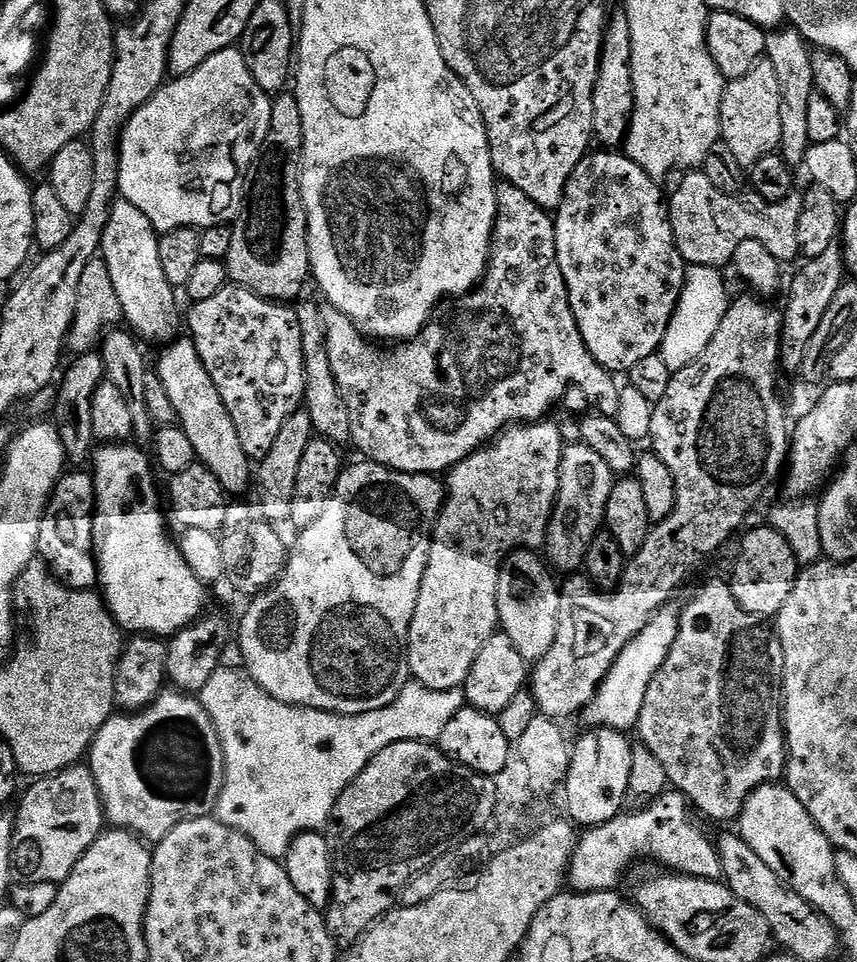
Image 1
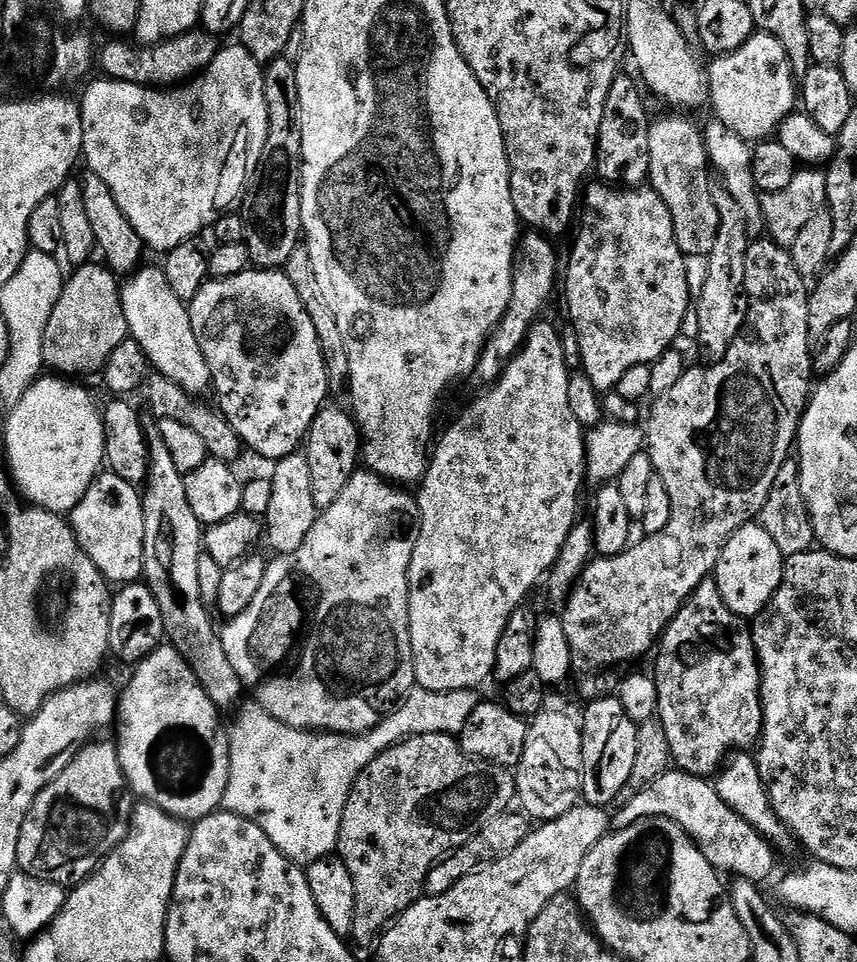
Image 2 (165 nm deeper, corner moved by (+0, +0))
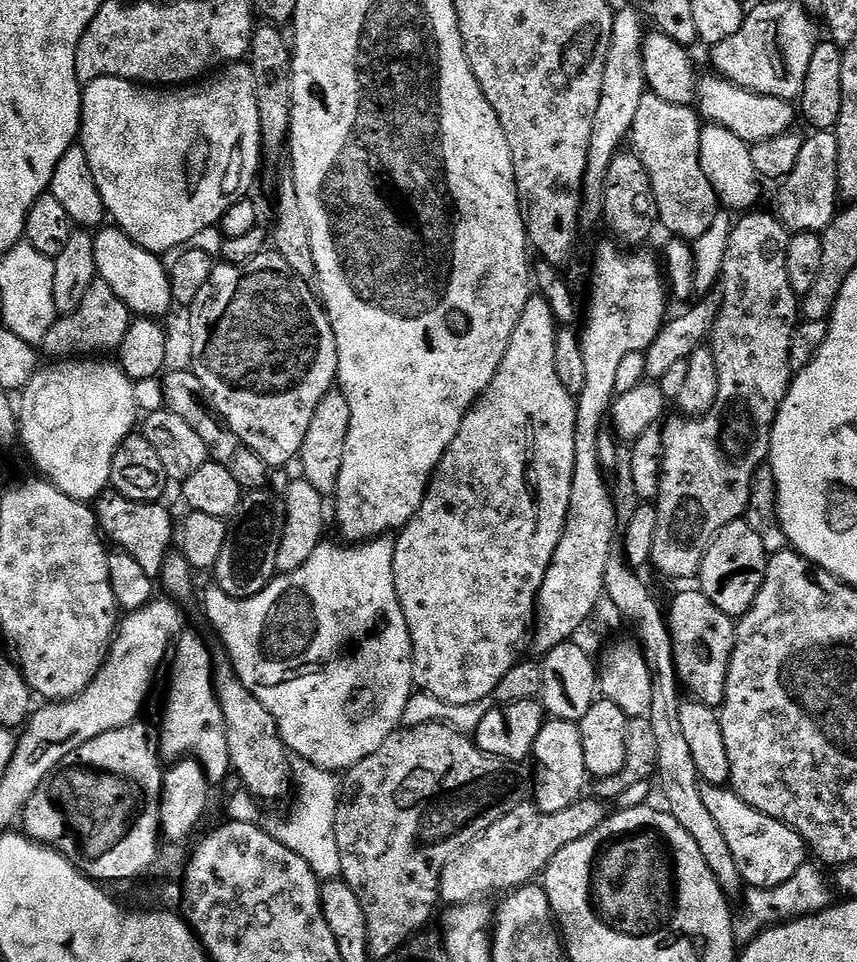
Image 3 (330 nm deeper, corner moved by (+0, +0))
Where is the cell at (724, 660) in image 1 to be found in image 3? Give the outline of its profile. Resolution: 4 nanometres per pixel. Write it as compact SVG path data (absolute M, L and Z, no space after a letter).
M693 590L693 592L680 592L673 598L672 609L667 609L666 619L668 632L672 636L676 675L680 677L681 685L686 689L689 697L699 700L710 709L719 709L724 703L728 667L736 645L736 624L733 617L722 614L722 610L718 610L718 606L714 606L714 602L710 602L710 598L706 598L703 592Z

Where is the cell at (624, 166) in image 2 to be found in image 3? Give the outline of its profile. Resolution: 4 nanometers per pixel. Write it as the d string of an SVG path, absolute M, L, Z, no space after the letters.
M621 150L617 152L614 162L610 162L610 170L604 179L606 198L604 199L603 227L608 227L615 239L621 245L636 250L652 236L652 231L658 228L658 213L656 211L656 199L650 182L650 174L646 166L642 166L640 157Z

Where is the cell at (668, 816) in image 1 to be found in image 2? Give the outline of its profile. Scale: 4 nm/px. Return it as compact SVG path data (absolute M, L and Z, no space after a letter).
M669 770L650 786L630 798L630 802L620 804L615 809L610 824L613 829L625 828L639 820L651 816L661 816L673 820L680 829L702 850L702 854L712 867L721 873L733 872L733 877L749 882L761 882L776 868L777 849L768 843L766 837L758 834L750 822L743 820L722 798L716 793L715 783L709 782L702 776L691 776L689 772Z

